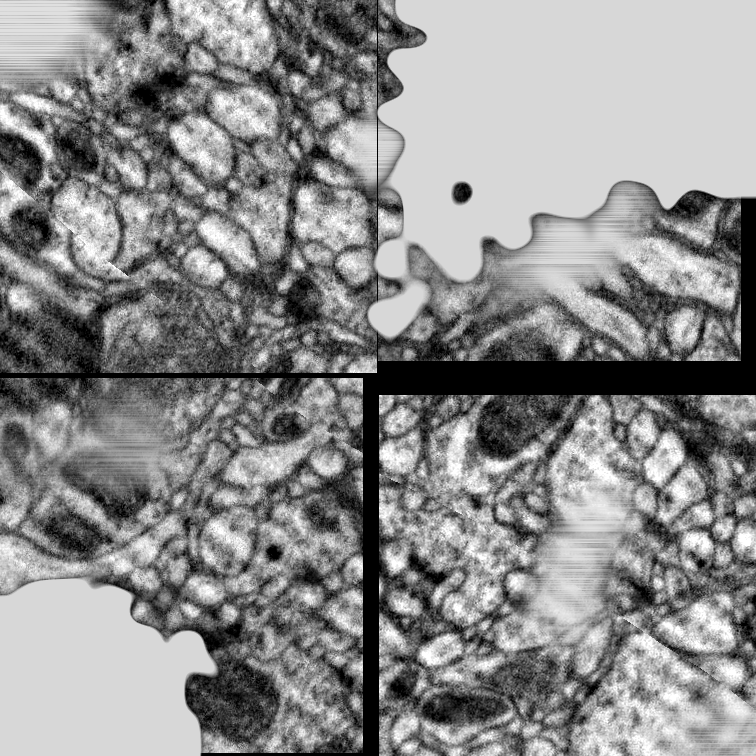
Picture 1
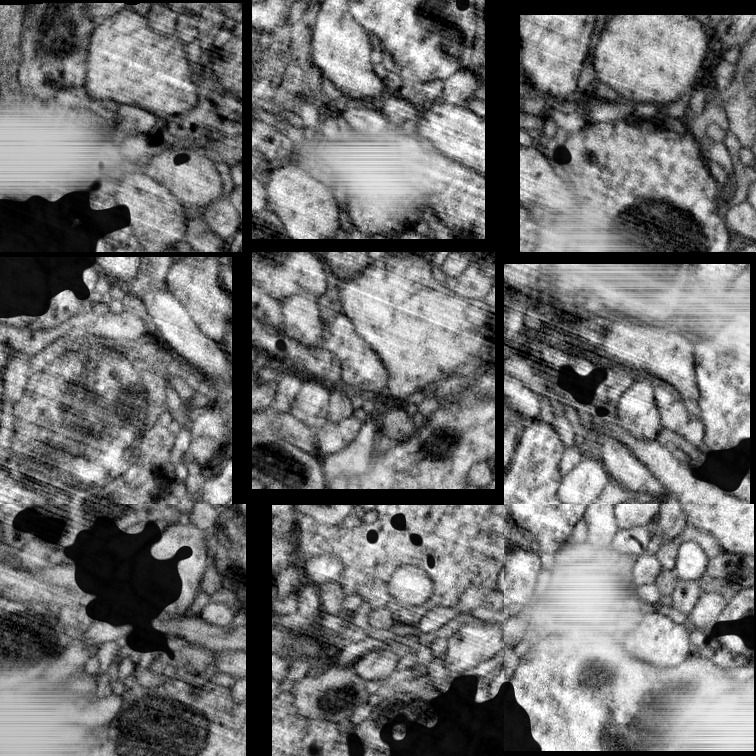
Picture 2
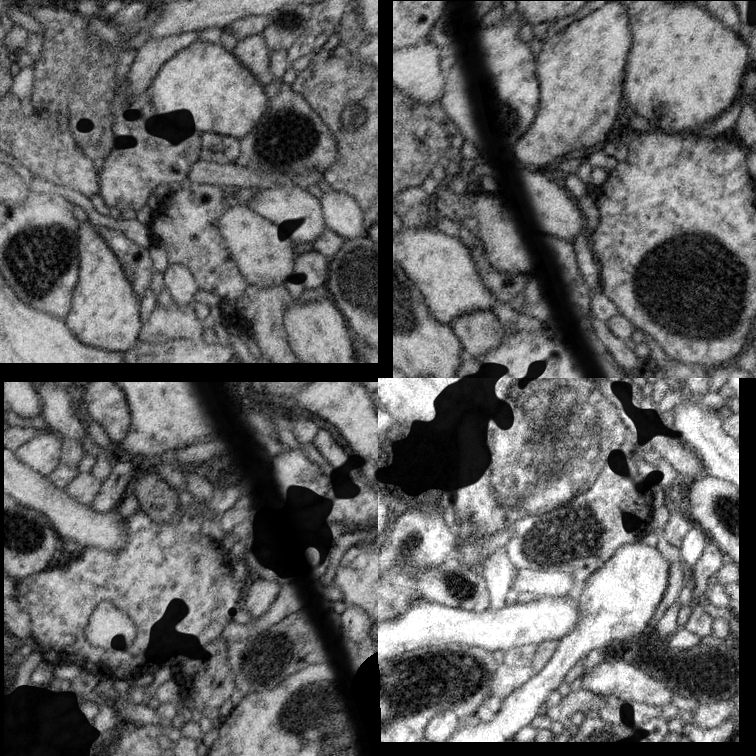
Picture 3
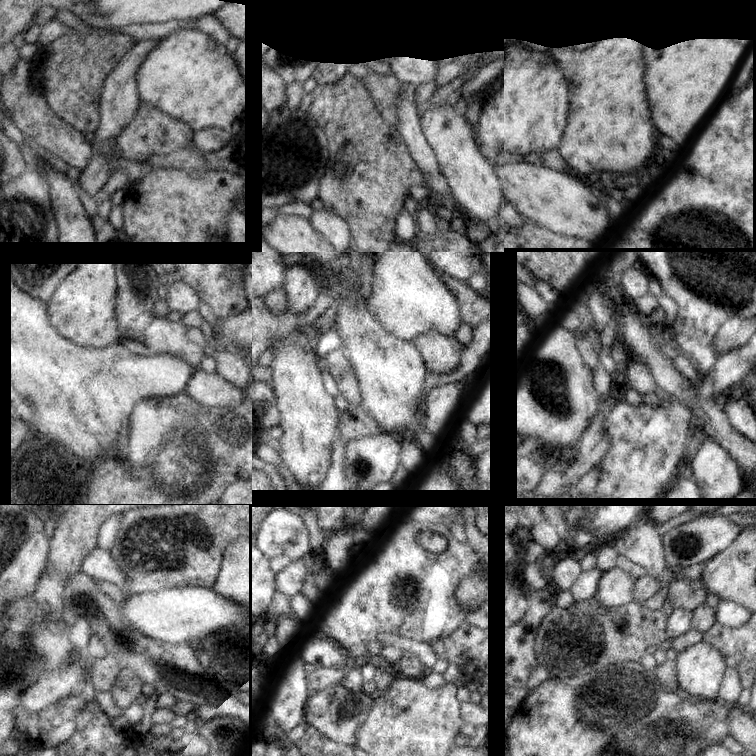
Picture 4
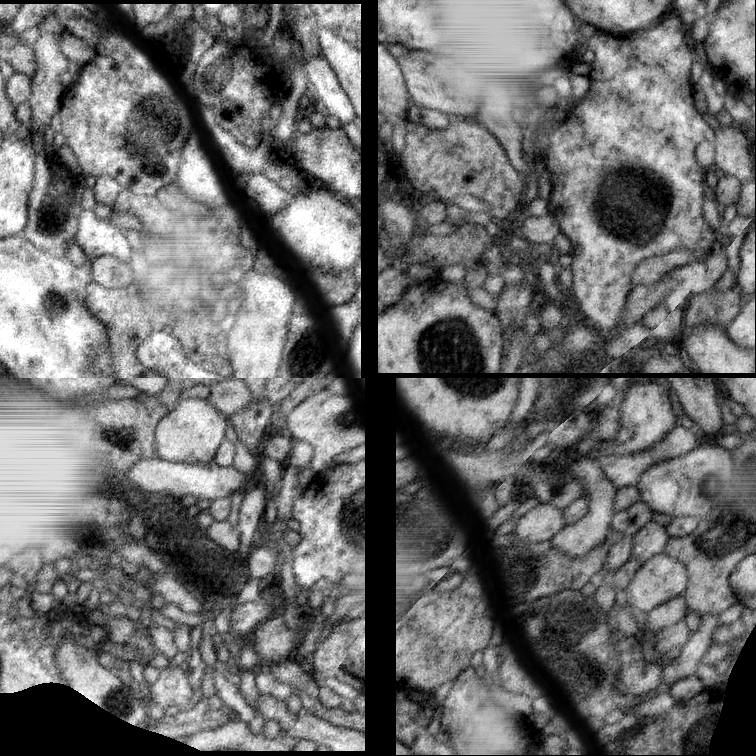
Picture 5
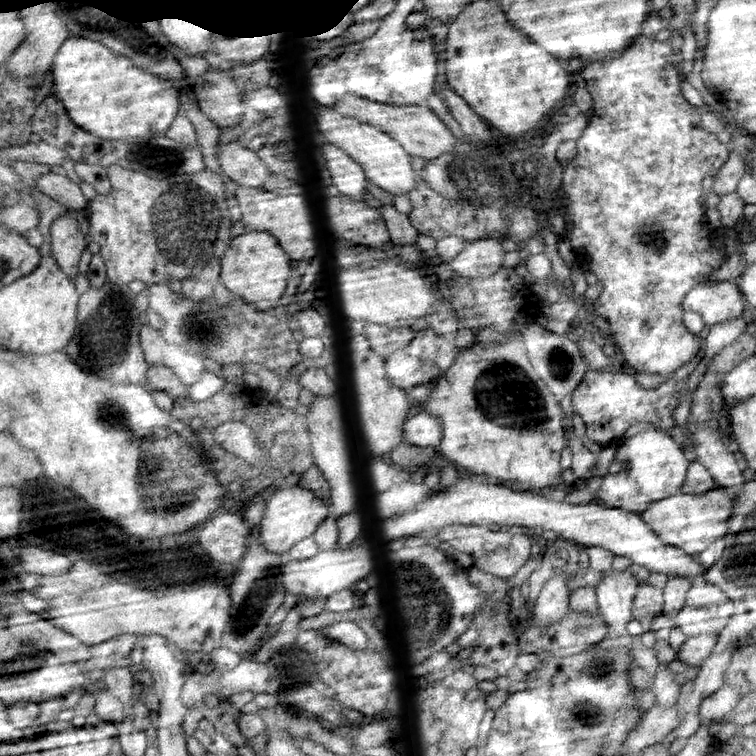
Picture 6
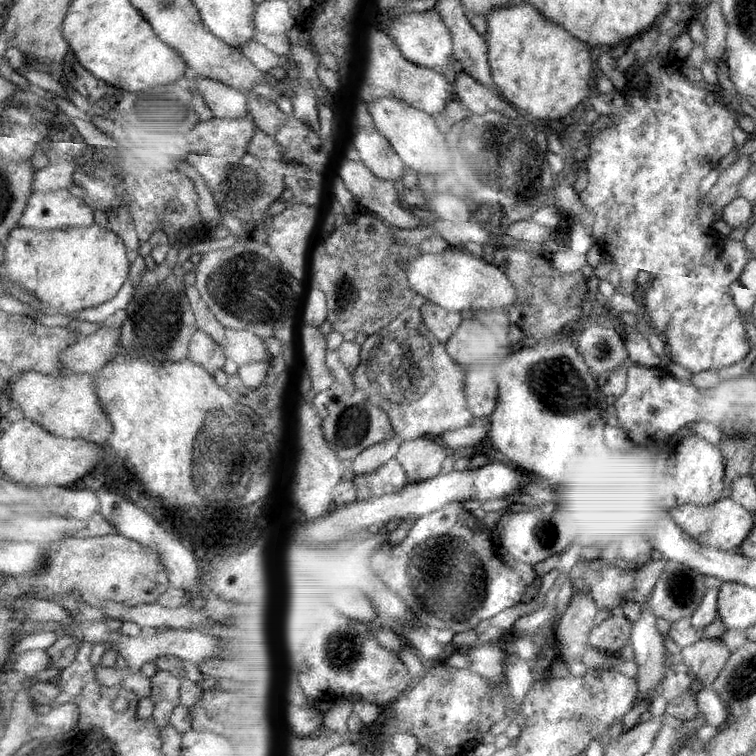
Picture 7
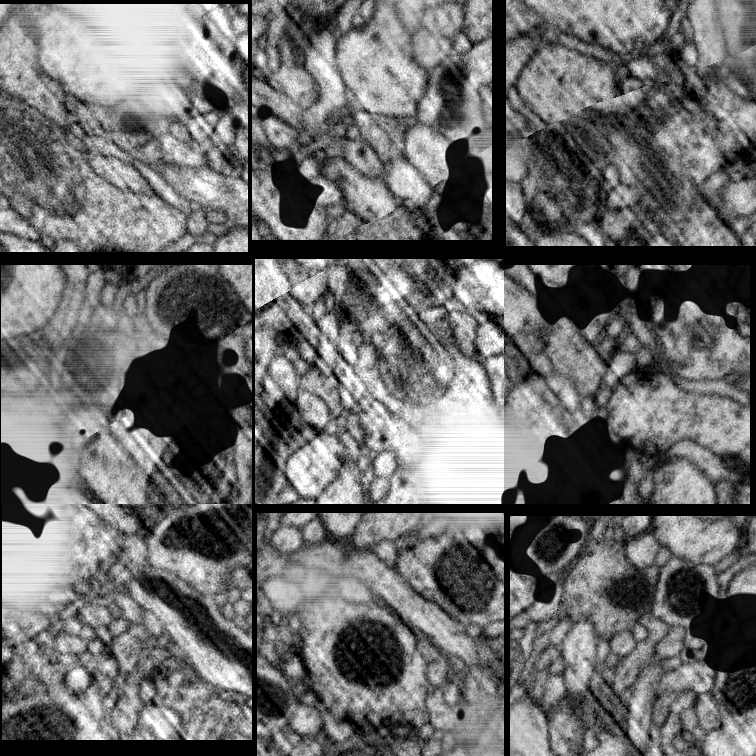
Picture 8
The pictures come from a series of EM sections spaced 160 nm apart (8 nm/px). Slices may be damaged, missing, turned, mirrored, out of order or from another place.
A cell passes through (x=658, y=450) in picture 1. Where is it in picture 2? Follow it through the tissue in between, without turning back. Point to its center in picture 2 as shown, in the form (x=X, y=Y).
(x=602, y=526)

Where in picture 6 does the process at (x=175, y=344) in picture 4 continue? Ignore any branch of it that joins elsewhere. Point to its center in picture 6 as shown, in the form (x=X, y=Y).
(x=158, y=351)

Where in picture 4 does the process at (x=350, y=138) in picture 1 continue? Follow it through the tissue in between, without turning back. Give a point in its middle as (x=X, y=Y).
(x=409, y=298)

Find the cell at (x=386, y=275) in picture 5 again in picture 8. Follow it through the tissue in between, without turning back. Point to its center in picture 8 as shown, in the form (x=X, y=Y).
(x=491, y=341)

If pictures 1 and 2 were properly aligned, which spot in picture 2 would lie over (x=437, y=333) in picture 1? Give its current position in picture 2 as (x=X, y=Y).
(x=394, y=376)

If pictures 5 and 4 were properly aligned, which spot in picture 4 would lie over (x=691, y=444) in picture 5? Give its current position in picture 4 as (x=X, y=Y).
(x=734, y=537)

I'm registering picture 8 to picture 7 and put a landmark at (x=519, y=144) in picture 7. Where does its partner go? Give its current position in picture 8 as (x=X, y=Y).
(x=578, y=135)

